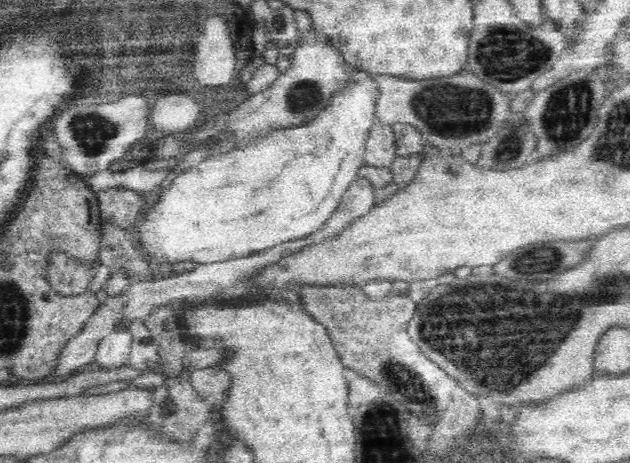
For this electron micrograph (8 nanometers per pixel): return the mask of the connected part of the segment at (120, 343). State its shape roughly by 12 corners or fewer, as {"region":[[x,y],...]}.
{"region":[[127,327],[104,337],[94,364],[105,371],[127,365]]}

